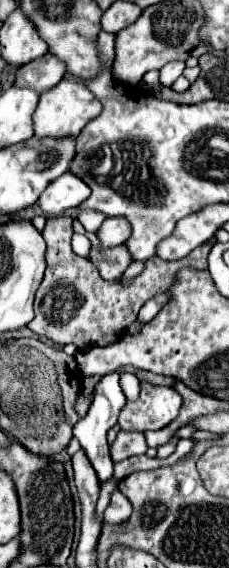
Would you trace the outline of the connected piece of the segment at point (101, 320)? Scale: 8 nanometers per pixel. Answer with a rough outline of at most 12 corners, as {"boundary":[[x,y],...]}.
{"boundary":[[70,216],[42,230],[48,268],[28,326],[82,352],[108,346],[208,244],[150,258],[134,288],[74,254]]}

